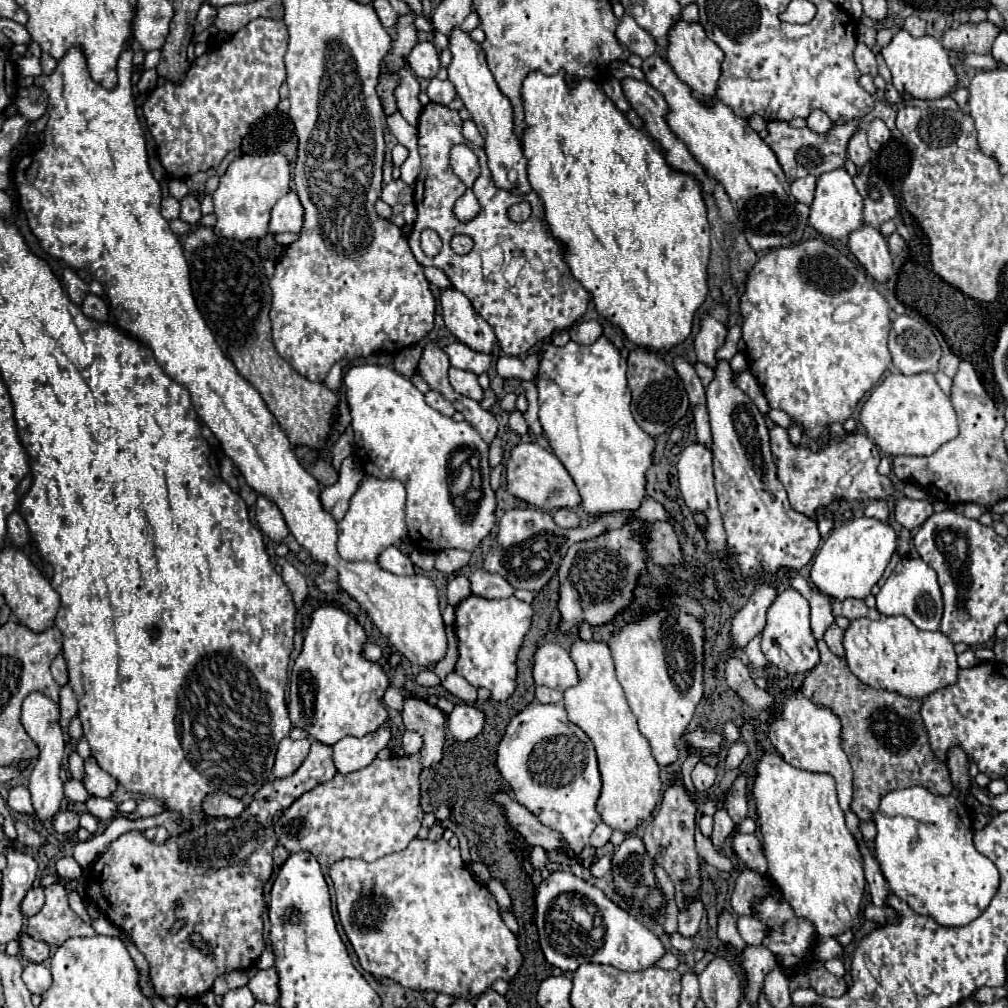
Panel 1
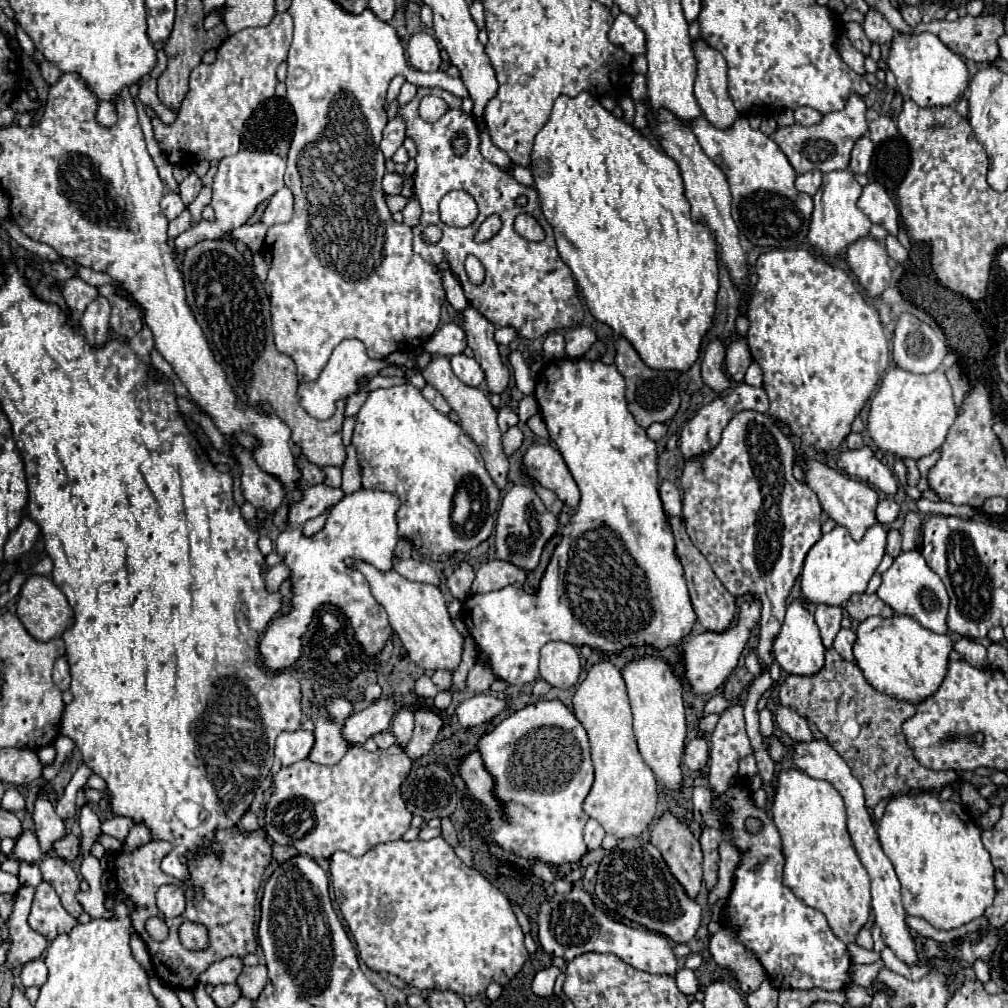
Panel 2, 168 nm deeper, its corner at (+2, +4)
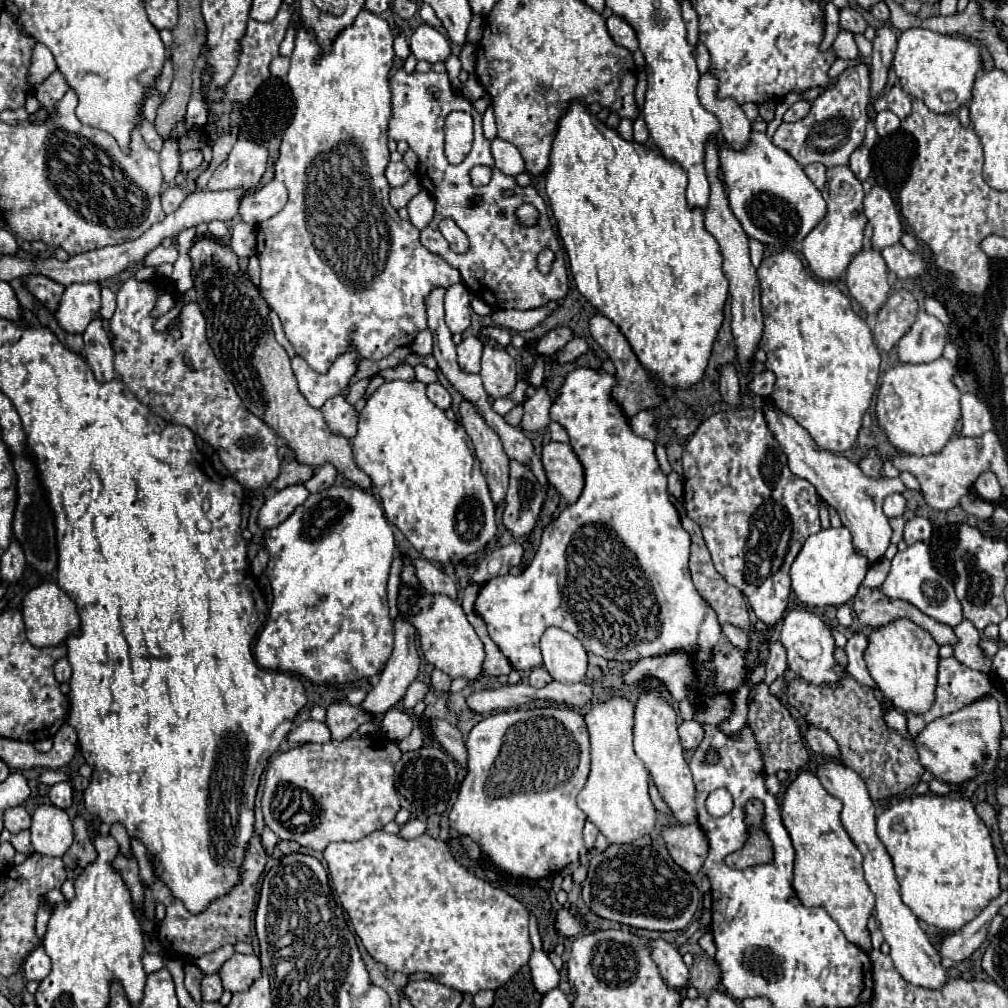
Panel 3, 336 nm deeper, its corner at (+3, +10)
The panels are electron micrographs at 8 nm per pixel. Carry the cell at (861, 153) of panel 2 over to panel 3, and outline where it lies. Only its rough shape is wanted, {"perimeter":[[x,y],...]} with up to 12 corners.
{"perimeter":[[858,146],[850,168],[858,180],[871,174],[870,148]]}

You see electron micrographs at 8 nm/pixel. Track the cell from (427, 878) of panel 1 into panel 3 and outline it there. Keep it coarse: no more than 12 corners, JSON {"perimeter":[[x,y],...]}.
{"perimeter":[[444,840],[324,850],[368,954],[462,994],[530,960],[528,910]]}

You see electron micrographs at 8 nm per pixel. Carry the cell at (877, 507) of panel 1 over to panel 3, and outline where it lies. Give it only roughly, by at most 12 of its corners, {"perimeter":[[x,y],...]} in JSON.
{"perimeter":[[890,494],[884,500],[888,518],[902,516],[906,500],[902,494]]}

